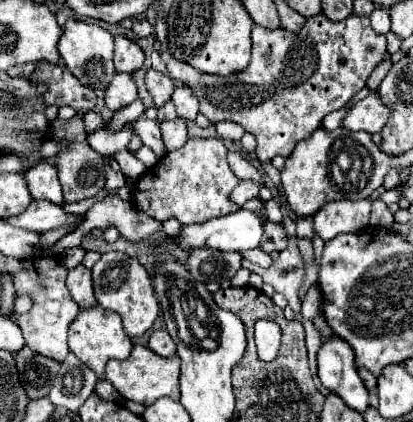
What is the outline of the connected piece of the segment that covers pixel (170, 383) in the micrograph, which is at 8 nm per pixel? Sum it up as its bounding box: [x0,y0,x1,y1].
[105,345,181,405]

